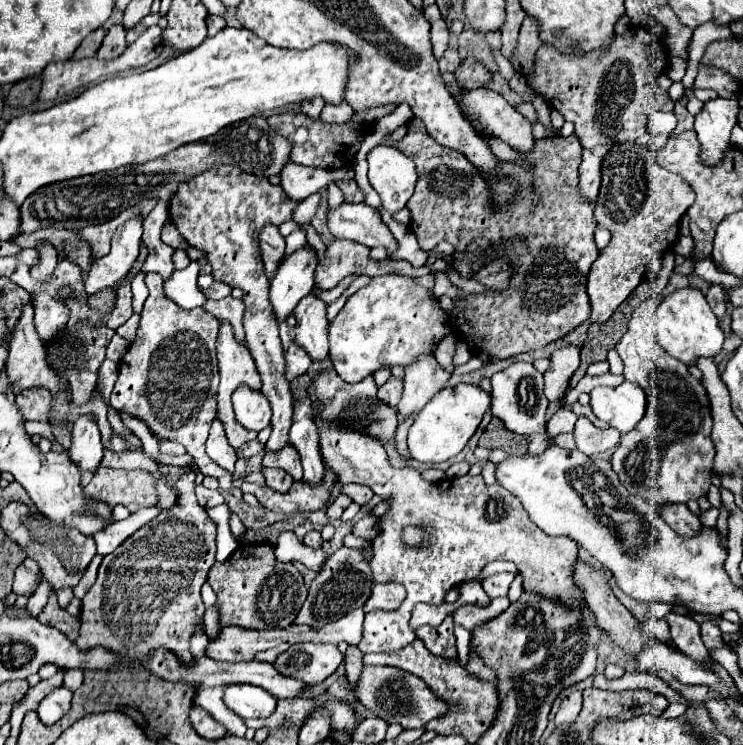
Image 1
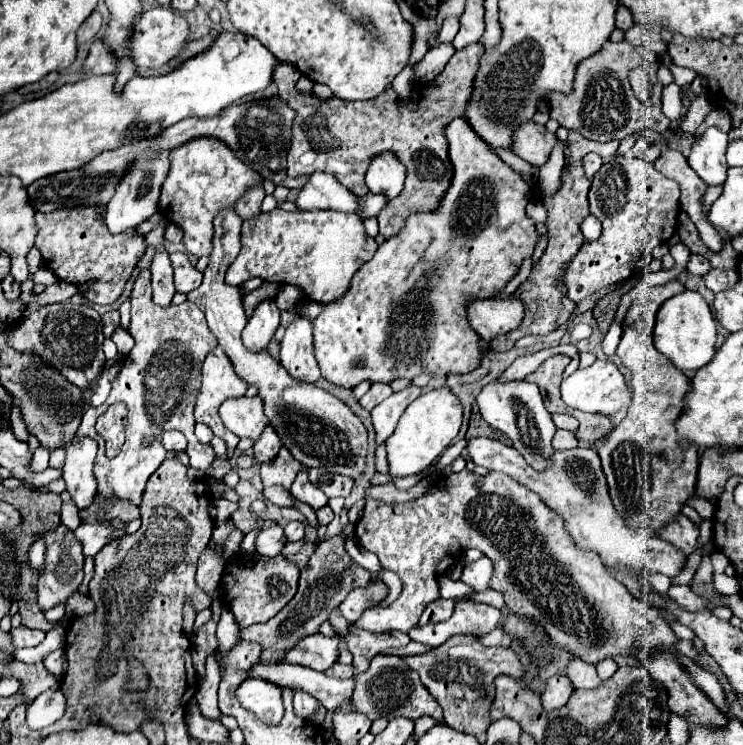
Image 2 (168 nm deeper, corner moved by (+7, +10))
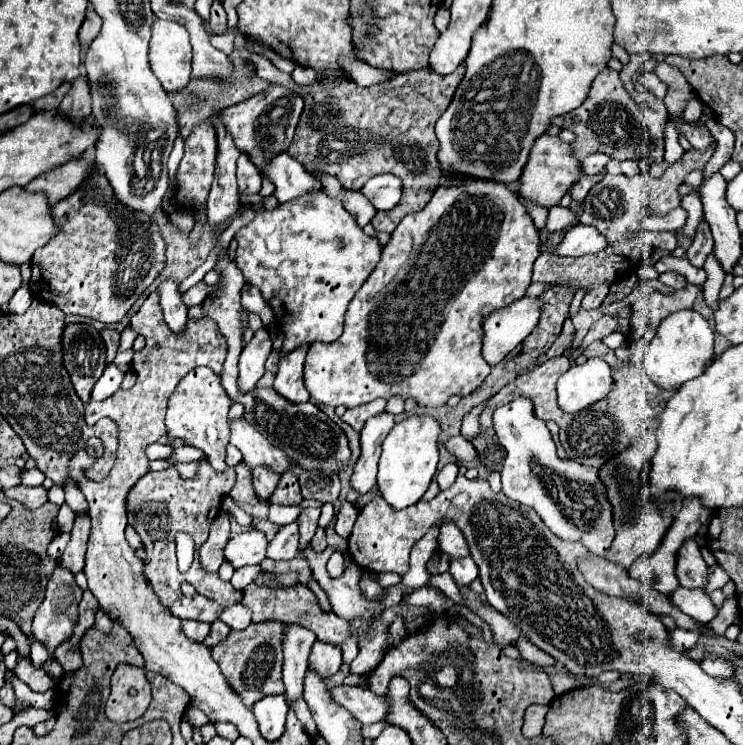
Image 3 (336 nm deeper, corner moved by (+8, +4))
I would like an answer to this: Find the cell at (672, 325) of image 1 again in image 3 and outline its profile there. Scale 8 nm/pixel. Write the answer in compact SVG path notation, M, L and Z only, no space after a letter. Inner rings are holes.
M688 308L672 312L660 322L656 336L650 340L646 348L642 374L646 374L660 388L672 390L680 388L684 382L692 378L698 378L712 364L712 360L714 360L714 330L700 312Z

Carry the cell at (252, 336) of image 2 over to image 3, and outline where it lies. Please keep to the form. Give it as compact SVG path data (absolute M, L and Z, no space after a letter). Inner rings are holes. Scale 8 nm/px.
M266 328L256 330L254 338L244 346L244 350L240 354L238 386L242 392L252 390L256 386L256 382L262 378L264 362L266 362L270 350L272 350L272 338L270 338L268 330Z

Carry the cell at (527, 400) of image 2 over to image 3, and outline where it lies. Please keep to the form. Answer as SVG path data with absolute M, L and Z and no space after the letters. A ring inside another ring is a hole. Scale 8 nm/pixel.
M518 398L500 406L494 412L494 430L500 444L506 448L506 460L500 472L502 492L520 504L532 506L558 538L584 542L592 554L606 558L614 540L614 528L612 508L604 484L598 480L598 470L558 458L552 434L546 422L534 416L530 398Z

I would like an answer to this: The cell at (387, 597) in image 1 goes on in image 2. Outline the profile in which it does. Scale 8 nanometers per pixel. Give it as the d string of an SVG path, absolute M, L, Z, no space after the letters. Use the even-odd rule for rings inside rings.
M383 570L383 572L379 572L375 578L377 578L377 580L383 580L383 582L389 586L389 594L387 594L387 598L381 602L381 606L391 604L391 602L401 594L401 588L403 588L401 578L399 578L395 572L391 572L391 570Z

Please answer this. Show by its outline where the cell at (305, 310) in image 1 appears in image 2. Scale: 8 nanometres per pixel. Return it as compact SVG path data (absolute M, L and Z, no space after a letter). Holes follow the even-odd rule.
M299 316L285 332L281 342L281 366L299 382L315 384L321 378L313 354L313 322Z

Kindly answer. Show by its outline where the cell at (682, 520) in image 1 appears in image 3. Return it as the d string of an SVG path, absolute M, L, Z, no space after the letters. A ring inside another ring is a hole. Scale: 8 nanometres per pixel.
M688 538L676 554L676 576L684 588L704 588L708 584L708 564L694 538Z

